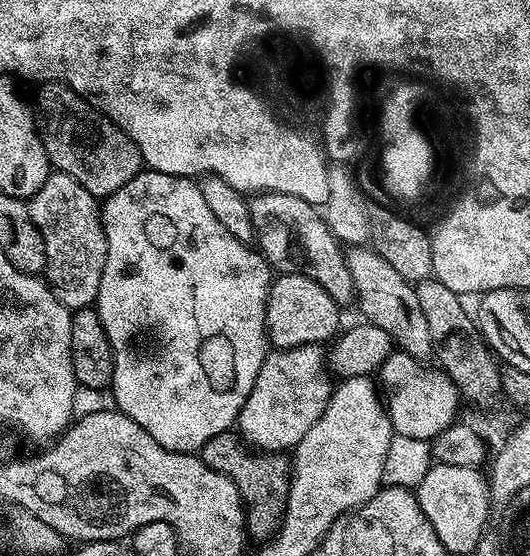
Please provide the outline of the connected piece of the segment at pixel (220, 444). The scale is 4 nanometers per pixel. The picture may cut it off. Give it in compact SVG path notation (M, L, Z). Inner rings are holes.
M231 432L213 436L213 440L209 440L203 446L201 457L206 466L219 470L239 489L239 496L247 515L248 535L252 539L274 539L283 522L283 512L291 483L290 461L279 452L249 452L248 447Z

